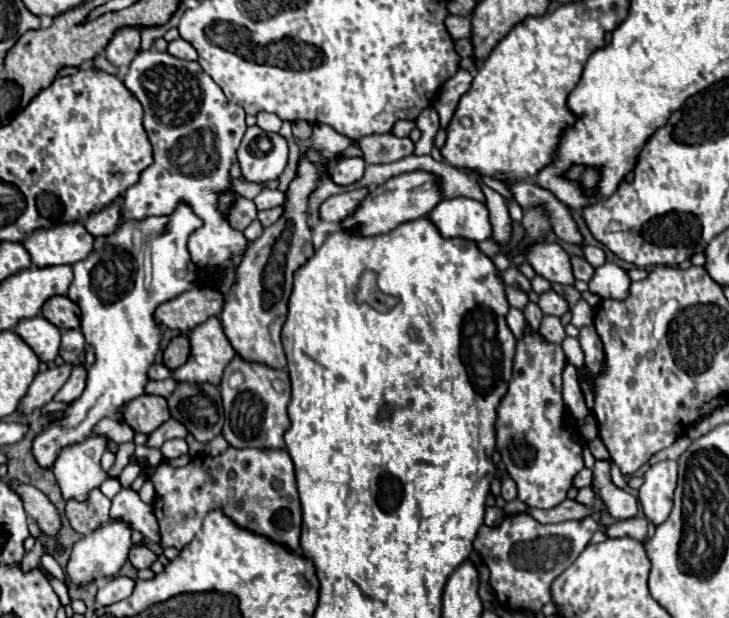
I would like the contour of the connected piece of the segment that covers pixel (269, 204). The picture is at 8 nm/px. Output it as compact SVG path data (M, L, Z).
M263 190L253 201L258 211L271 209L285 202L285 194L279 190Z

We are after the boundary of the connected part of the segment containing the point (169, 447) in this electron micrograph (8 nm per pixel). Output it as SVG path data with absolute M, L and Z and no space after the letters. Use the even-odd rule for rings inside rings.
M173 438L173 440L167 440L163 446L161 446L161 454L165 460L173 460L173 458L179 458L183 454L187 454L187 442L183 438Z

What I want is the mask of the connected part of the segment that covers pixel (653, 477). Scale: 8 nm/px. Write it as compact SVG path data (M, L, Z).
M661 460L651 464L643 474L643 486L639 488L639 502L649 520L657 526L669 518L673 506L673 490L677 484L677 462Z

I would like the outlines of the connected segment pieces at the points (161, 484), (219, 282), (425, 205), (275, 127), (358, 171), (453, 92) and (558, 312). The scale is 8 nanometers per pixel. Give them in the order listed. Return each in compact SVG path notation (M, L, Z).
M233 448L219 456L197 456L187 466L173 468L161 462L153 474L153 512L159 522L161 546L181 550L201 530L207 512L221 508L239 526L263 534L291 552L299 552L301 504L295 484L295 470L287 450Z
M155 48L137 52L125 76L125 86L143 106L143 126L153 146L155 162L143 170L137 184L125 190L121 220L141 222L149 216L171 216L177 204L189 204L203 220L203 226L187 240L191 260L205 274L223 270L219 278L209 278L207 284L217 286L227 296L249 242L243 232L229 226L225 212L219 208L219 196L233 190L231 166L237 162L237 148L247 130L245 110L227 100L199 62L181 60Z
M421 170L407 172L373 188L371 194L361 202L361 206L343 220L343 228L357 230L363 236L385 234L403 222L411 222L421 216L427 216L441 200L443 200L443 192L441 192L441 182L437 176L433 176L431 172L421 172Z
M259 112L257 114L257 126L267 130L267 132L279 132L281 128L281 118L277 114L271 114L271 112Z
M343 158L331 168L331 180L339 186L349 186L363 176L365 162L363 158Z
M459 70L453 78L449 78L441 86L441 90L437 94L437 100L435 100L435 108L441 116L441 128L449 126L461 96L471 88L471 82L473 82L473 76L467 70Z
M547 290L543 294L539 294L539 308L543 310L543 314L551 314L551 316L563 316L569 310L569 304L563 296L559 296L555 290Z

